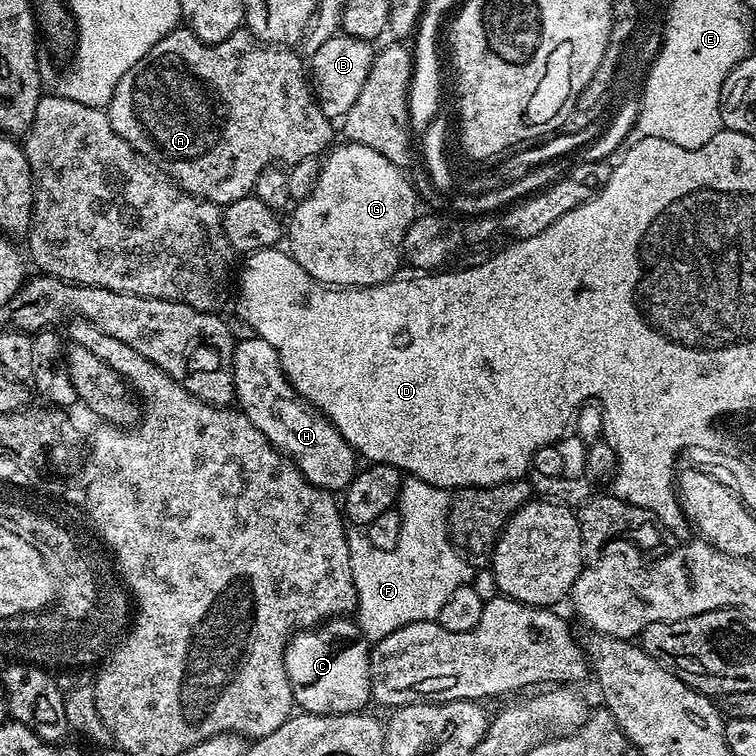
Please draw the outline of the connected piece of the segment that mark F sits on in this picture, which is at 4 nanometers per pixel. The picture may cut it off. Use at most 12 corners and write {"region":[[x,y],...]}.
{"region":[[408,476],[398,546],[350,558],[370,642],[435,621],[471,581],[449,489]]}

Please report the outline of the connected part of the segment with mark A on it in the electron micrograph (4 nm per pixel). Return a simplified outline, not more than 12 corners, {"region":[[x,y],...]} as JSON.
{"region":[[188,27],[106,109],[141,160],[217,206],[319,157],[305,61]]}

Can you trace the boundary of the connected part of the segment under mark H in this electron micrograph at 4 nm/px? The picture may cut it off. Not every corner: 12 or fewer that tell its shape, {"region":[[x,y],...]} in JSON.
{"region":[[235,341],[239,411],[309,484],[339,493],[358,457],[284,377],[274,346]]}

